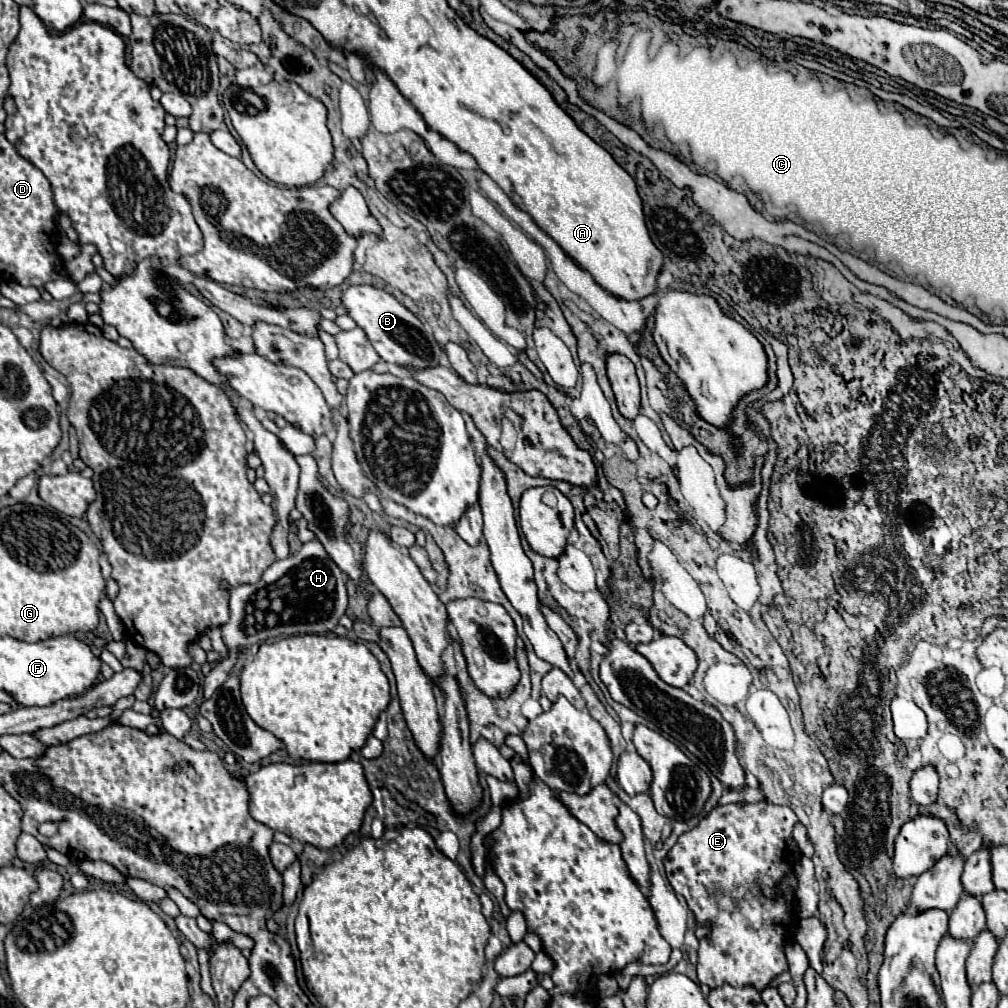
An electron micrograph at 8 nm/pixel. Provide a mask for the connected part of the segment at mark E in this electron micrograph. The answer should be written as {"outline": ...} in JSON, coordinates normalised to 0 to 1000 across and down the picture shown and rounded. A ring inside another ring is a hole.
{"outline":[[[760,794],[756,796],[750,796],[750,798],[740,798],[740,802],[736,802],[734,798],[722,798],[722,800],[710,800],[700,812],[694,813],[694,817],[683,825],[679,825],[673,835],[669,837],[669,841],[663,845],[663,853],[661,853],[661,869],[669,881],[669,885],[677,887],[683,895],[683,901],[688,905],[690,909],[690,915],[692,917],[700,917],[700,915],[706,915],[706,927],[698,933],[694,933],[694,940],[692,940],[692,972],[694,976],[700,976],[704,980],[710,980],[712,976],[728,976],[728,980],[734,980],[736,976],[748,976],[748,980],[756,982],[764,976],[764,972],[768,972],[770,968],[774,968],[776,964],[782,964],[782,956],[780,956],[780,950],[776,948],[776,933],[780,933],[780,929],[788,929],[788,921],[790,917],[784,917],[788,915],[788,909],[780,897],[780,893],[776,891],[776,887],[770,885],[770,875],[776,873],[778,867],[782,867],[786,861],[788,861],[788,855],[794,851],[794,843],[790,839],[790,835],[786,833],[786,821],[788,817],[792,815],[790,808],[786,806],[784,800],[768,800]]]}

